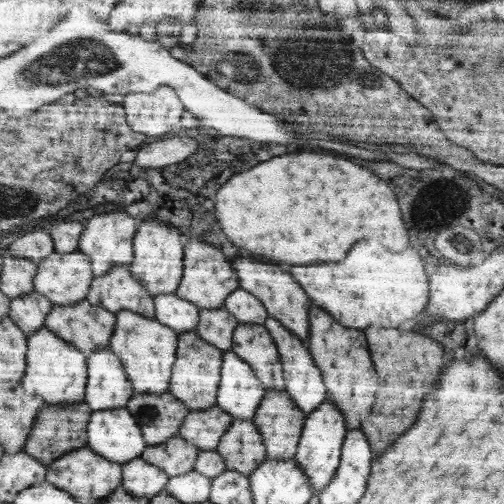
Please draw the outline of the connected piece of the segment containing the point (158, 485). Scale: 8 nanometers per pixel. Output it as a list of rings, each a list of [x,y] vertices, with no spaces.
[[[142,458],[123,464],[122,470],[122,487],[132,496],[144,496],[150,500],[165,490],[168,474]]]

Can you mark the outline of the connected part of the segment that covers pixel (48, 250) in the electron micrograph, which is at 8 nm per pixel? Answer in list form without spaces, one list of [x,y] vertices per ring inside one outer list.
[[[28,232],[23,236],[18,235],[7,250],[13,258],[27,259],[38,265],[55,253],[55,242],[46,232]]]

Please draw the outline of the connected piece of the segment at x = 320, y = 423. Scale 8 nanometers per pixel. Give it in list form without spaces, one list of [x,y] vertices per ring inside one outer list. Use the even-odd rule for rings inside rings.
[[[326,398],[316,411],[306,416],[306,426],[303,428],[298,454],[294,456],[294,459],[307,474],[308,480],[314,486],[316,496],[325,491],[328,484],[331,484],[335,478],[335,472],[339,468],[339,463],[342,462],[343,444],[346,442],[347,435],[347,417],[340,412],[330,398]]]

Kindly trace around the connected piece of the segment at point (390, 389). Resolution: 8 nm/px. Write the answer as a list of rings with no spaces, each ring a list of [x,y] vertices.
[[[376,326],[364,328],[362,331],[366,334],[377,378],[380,374],[378,378],[380,392],[376,394],[375,406],[360,429],[367,435],[373,452],[376,448],[374,454],[380,456],[398,436],[402,436],[402,432],[412,432],[410,426],[414,424],[416,418],[420,420],[418,412],[424,412],[422,398],[440,386],[440,376],[448,370],[448,362],[442,358],[440,342],[426,338],[416,330],[400,331],[398,328]]]

